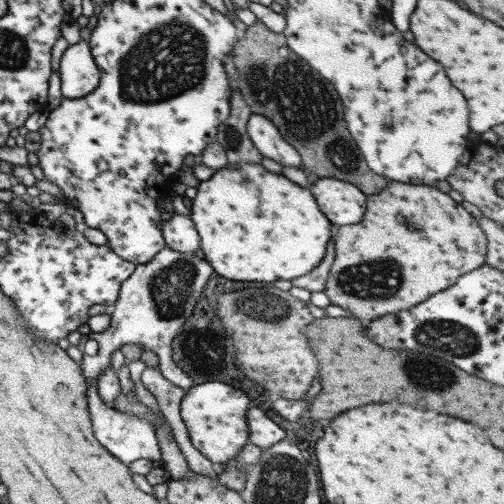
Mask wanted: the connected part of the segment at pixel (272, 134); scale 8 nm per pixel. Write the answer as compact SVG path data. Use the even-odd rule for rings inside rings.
M250 115L247 122L247 133L252 144L261 152L262 156L271 158L284 166L300 166L298 152L284 140L279 128L264 115Z

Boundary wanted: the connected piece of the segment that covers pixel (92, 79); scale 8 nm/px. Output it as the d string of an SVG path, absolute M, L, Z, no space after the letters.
M88 41L68 46L60 60L59 73L64 99L80 99L93 92L99 85L100 70Z

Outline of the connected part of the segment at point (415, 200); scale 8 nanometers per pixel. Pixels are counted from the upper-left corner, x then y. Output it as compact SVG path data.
M390 180L382 192L367 196L367 209L362 222L340 226L338 234L335 234L336 256L323 290L332 305L351 312L354 318L369 322L379 316L410 309L428 300L429 296L450 288L464 273L485 264L487 238L479 221L461 203L454 201L435 185Z

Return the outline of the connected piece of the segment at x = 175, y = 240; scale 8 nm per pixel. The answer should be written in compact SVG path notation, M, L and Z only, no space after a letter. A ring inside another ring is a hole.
M174 213L162 227L165 243L172 250L183 252L200 252L200 238L194 228L194 222L188 215Z

